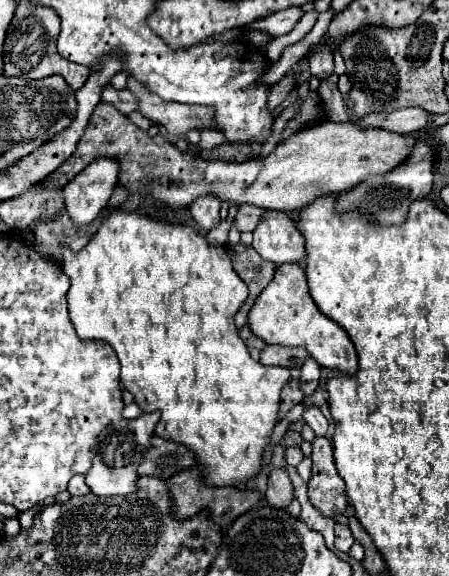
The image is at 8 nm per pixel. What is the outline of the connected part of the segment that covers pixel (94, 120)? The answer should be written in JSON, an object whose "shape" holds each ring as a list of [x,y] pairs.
{"shape":[[[99,103],[89,117],[75,153],[45,179],[45,185],[63,187],[93,159],[115,157],[121,163],[119,183],[133,195],[147,191],[153,201],[163,205],[189,207],[193,199],[211,193],[233,205],[249,203],[261,209],[297,211],[325,193],[345,193],[369,177],[387,175],[401,167],[409,159],[415,141],[417,139],[413,135],[359,127],[357,121],[329,121],[321,127],[309,127],[309,131],[297,131],[297,135],[281,141],[269,157],[261,157],[257,161],[205,161],[199,155],[181,153],[163,135],[149,137],[147,131],[133,125],[127,115],[119,113],[115,107],[107,107],[107,103]]]}

